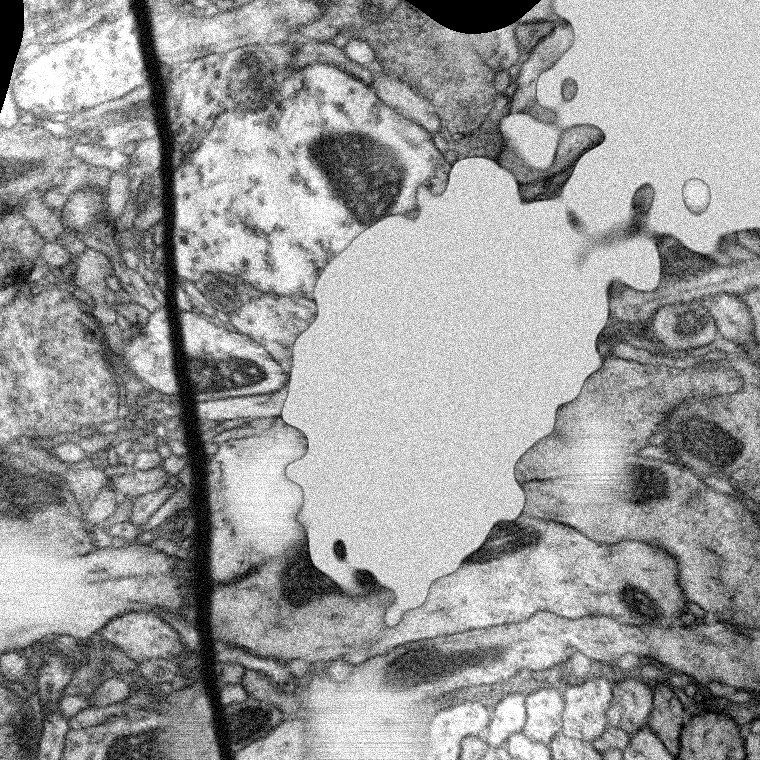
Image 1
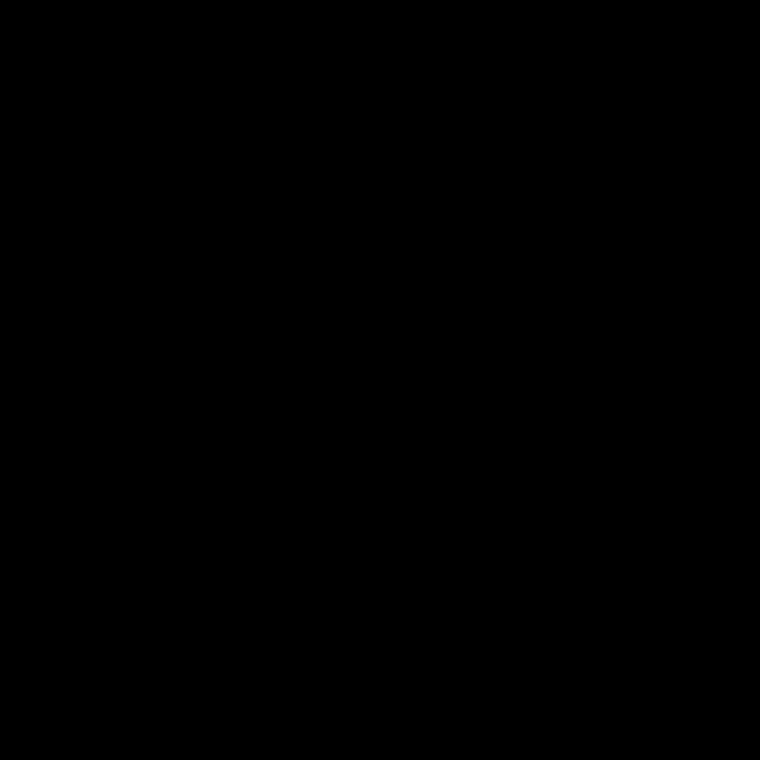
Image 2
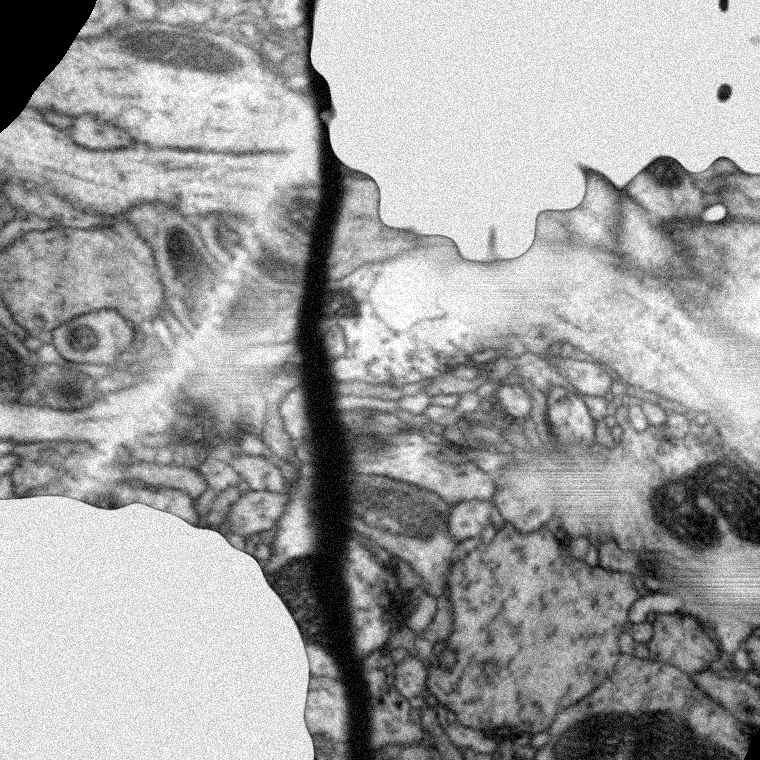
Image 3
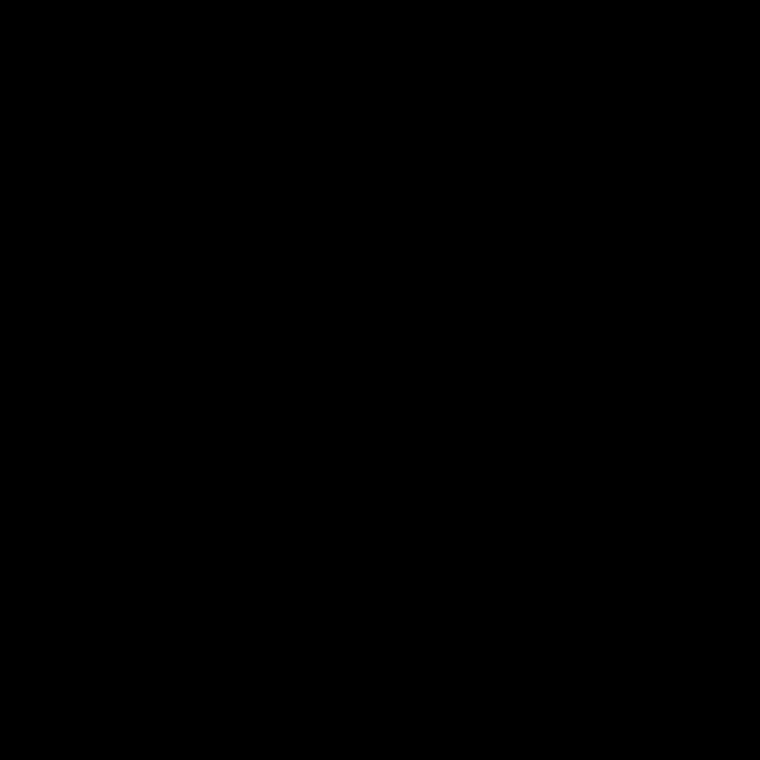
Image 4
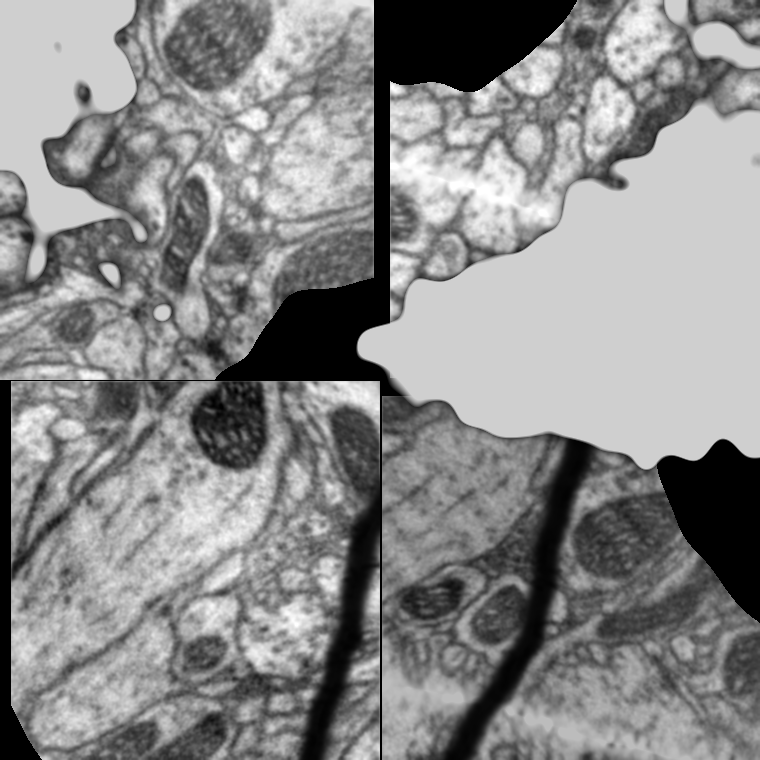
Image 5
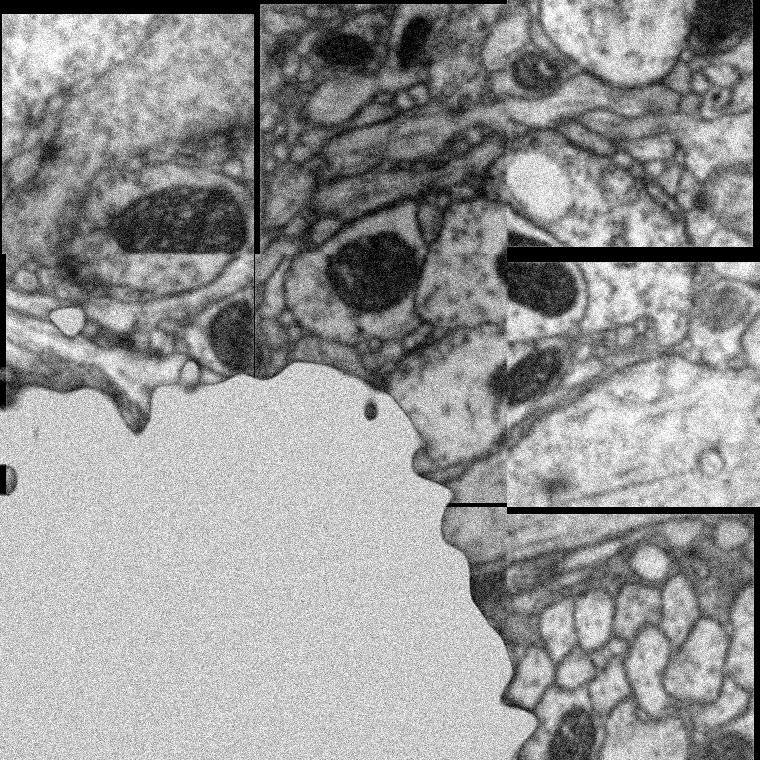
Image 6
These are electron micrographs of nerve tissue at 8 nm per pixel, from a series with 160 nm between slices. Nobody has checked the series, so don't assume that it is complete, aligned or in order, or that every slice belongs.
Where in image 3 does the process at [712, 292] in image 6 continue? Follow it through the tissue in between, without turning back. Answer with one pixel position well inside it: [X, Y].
[94, 339]

